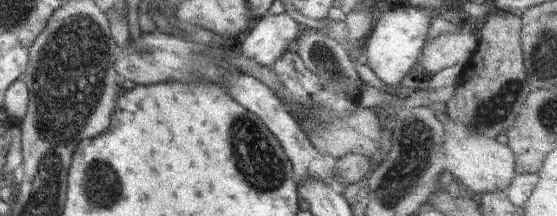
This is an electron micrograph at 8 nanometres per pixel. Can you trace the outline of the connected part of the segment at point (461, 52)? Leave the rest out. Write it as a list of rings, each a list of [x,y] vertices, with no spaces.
[[[471,28],[440,34],[435,38],[428,37],[415,65],[421,66],[426,75],[432,76],[458,63],[465,65],[477,52],[478,43],[476,30]]]

